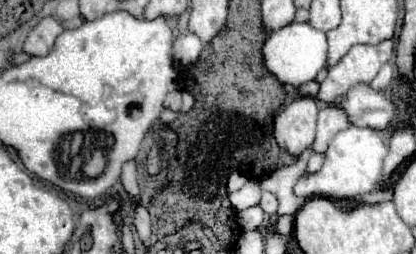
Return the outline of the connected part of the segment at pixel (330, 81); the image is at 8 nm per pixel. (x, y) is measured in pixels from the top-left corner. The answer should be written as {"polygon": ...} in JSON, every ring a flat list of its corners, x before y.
{"polygon":[[383,41,377,45,355,45,335,67,329,67,329,75,321,83,315,99,331,103,335,97,347,93,349,87,363,81,373,81,381,65,393,59,393,53,393,41]]}

